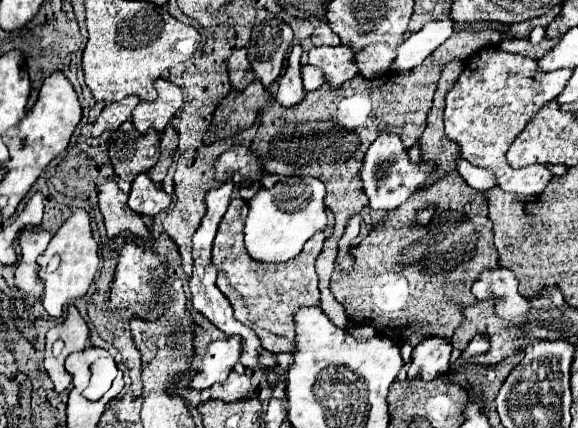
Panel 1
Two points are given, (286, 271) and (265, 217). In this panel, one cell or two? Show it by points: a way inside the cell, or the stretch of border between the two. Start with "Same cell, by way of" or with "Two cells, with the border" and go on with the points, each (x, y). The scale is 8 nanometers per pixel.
Two cells, with the border (252, 258), (254, 261), (264, 263), (288, 262), (289, 260), (292, 260), (293, 258), (299, 256), (299, 254), (302, 254), (305, 244)

